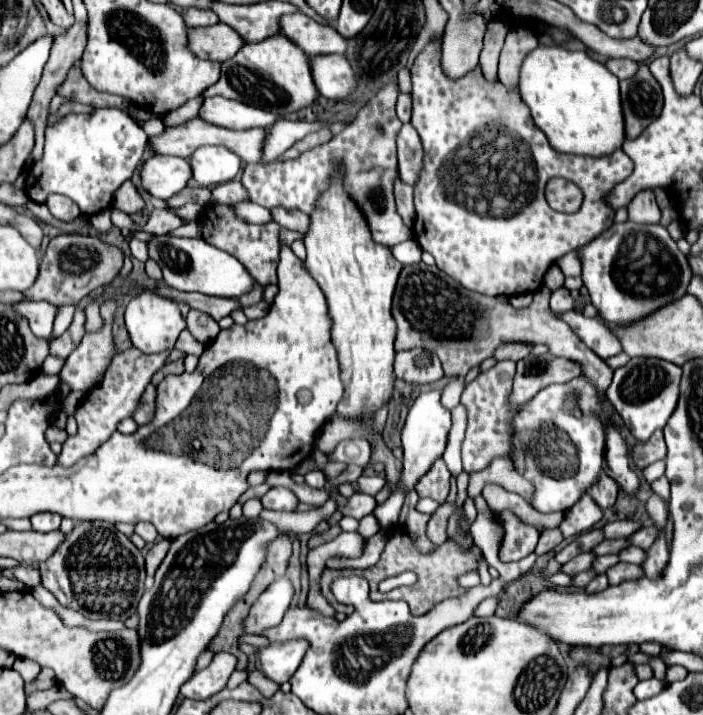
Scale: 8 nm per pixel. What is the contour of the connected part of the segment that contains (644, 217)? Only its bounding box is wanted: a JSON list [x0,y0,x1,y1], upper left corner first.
[628,190,660,224]

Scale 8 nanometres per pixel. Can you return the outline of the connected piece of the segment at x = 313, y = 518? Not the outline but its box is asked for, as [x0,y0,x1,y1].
[264,500,336,536]

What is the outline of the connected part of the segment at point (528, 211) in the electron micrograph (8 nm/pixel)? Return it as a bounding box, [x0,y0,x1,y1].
[412,44,634,296]

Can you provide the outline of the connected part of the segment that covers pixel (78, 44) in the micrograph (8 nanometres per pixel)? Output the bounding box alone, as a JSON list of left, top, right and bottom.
[28,24,86,144]

